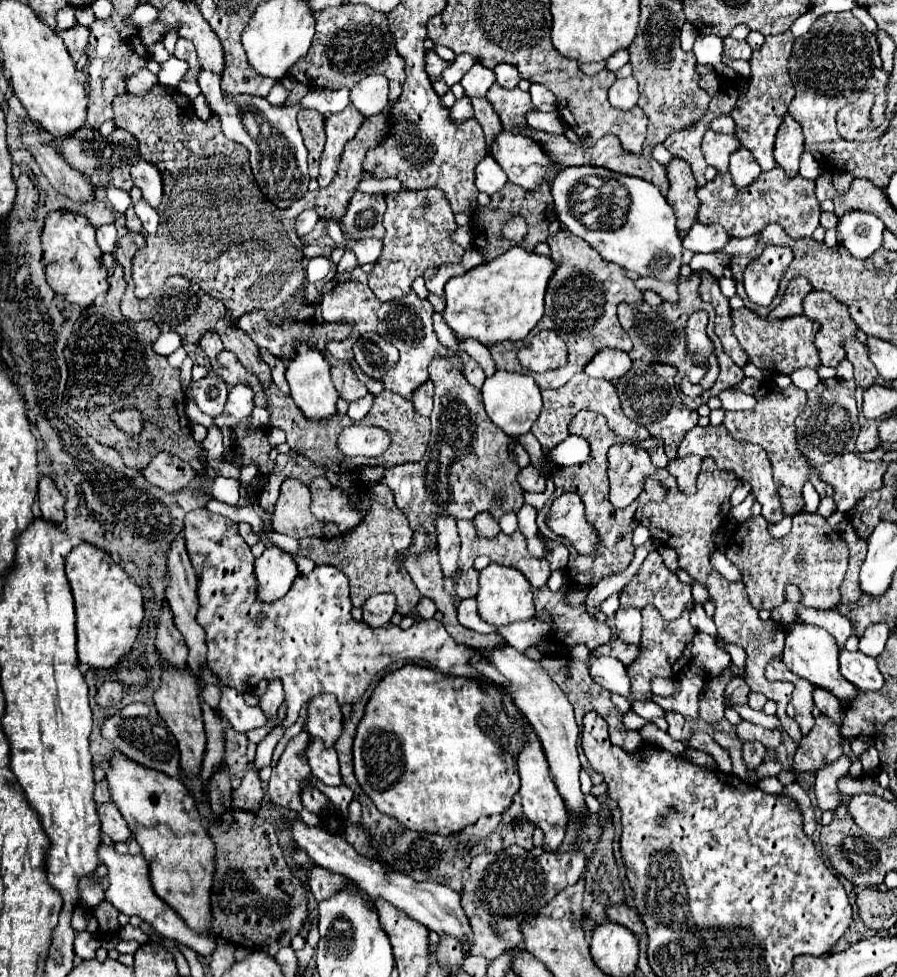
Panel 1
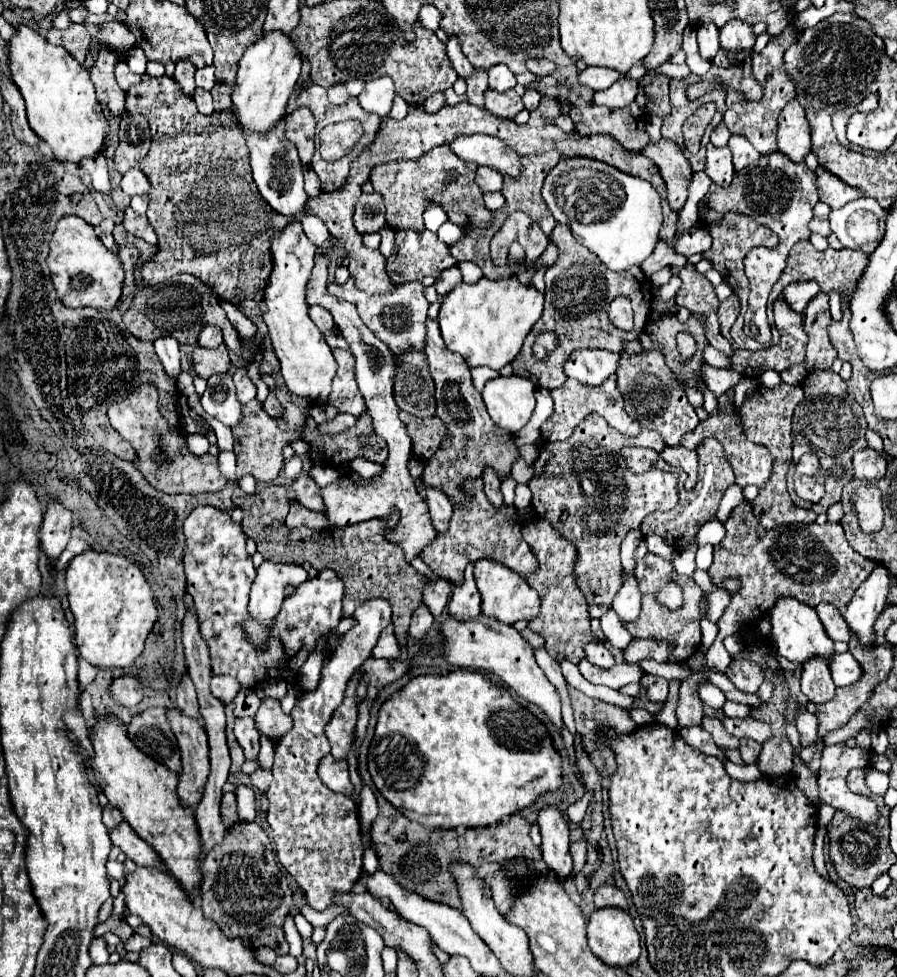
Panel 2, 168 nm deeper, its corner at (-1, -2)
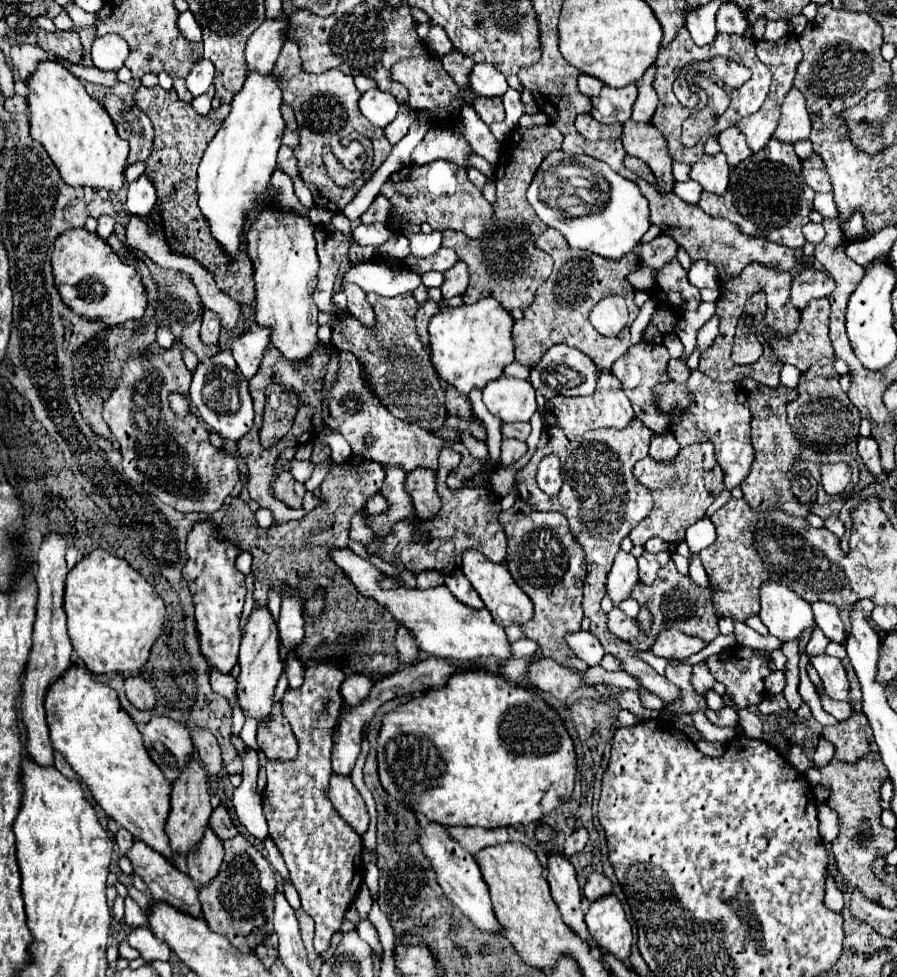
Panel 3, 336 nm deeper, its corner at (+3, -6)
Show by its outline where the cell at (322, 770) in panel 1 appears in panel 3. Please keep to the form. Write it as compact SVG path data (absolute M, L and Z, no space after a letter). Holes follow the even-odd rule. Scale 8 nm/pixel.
M336 775L330 777L330 801L334 809L346 819L358 835L364 835L368 829L368 811L364 805L362 795L352 785L352 779L348 775Z

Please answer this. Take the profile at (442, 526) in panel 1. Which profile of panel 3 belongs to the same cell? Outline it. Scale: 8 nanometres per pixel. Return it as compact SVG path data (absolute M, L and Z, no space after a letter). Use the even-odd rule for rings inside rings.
M418 467L416 471L408 473L406 479L406 491L414 499L416 515L420 521L428 521L430 517L438 515L442 503L436 493L436 475L430 469Z

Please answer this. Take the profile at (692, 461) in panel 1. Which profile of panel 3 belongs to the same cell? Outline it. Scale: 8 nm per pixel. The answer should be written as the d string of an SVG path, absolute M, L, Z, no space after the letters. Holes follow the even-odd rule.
M672 433L668 435L654 435L652 437L652 443L650 443L650 457L654 461L660 461L660 463L672 463L676 459L680 451L680 445L678 441L674 439Z

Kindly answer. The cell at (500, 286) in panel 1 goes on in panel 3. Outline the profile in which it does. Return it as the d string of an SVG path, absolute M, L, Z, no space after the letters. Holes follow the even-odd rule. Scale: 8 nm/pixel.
M492 295L482 297L478 303L460 307L440 307L428 325L432 363L440 379L454 385L462 395L474 387L484 387L488 381L498 379L506 365L514 361L514 319Z

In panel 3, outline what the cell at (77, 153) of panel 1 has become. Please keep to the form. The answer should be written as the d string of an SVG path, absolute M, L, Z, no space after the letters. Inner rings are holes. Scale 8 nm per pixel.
M106 95L104 107L108 115L112 117L118 135L130 143L128 153L128 165L146 161L152 151L152 139L154 129L144 111L140 111L136 105L124 105L116 95Z

